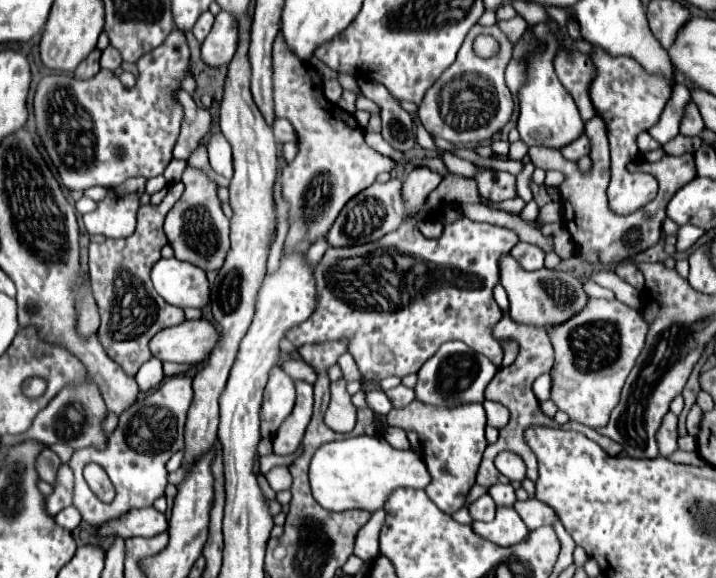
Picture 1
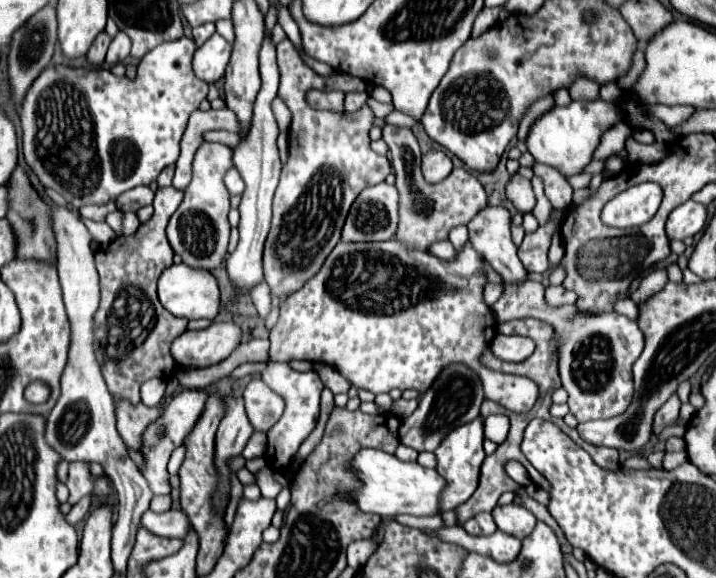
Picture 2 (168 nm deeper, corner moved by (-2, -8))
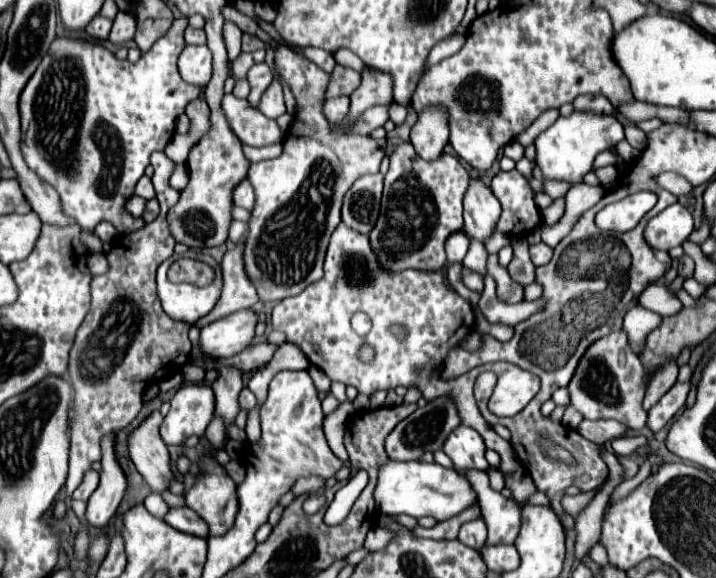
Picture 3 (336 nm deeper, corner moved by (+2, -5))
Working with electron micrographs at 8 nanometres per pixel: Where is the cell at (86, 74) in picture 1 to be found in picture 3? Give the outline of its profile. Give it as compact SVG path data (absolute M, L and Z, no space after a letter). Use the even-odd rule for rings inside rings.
M95 16L95 20L91 20L91 24L85 30L87 30L87 34L91 38L105 40L109 36L109 32L111 32L111 24L113 24L113 20L107 20L103 16Z

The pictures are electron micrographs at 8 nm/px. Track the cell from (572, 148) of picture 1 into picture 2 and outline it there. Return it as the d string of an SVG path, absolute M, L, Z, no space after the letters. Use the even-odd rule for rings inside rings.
M625 121L617 123L617 127L609 129L603 137L601 143L593 155L593 159L603 159L603 157L611 157L613 153L625 149L625 139L631 135L631 127L625 125Z

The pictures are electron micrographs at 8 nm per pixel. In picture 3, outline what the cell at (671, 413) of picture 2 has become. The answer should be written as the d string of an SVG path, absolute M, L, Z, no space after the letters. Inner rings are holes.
M667 364L665 368L661 368L659 372L655 372L651 378L649 378L649 384L647 384L647 392L645 392L645 400L643 400L643 408L649 410L653 408L661 396L665 396L665 392L669 392L669 388L673 388L673 384L677 382L677 364Z

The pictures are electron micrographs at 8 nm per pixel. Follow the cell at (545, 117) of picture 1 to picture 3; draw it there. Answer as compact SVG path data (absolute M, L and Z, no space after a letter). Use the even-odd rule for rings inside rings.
M573 110L569 116L559 116L553 126L549 126L547 130L543 130L537 136L535 164L541 168L545 178L567 180L571 184L577 184L577 182L581 182L581 178L587 172L591 172L595 156L607 148L617 146L621 140L625 140L623 124L619 122L619 118L615 114L601 116L601 114L593 114L593 112Z

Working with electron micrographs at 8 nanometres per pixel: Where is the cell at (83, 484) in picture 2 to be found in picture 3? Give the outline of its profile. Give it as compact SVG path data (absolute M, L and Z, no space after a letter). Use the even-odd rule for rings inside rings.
M155 152L151 156L151 166L155 168L153 174L153 186L157 192L157 200L161 204L159 216L151 222L145 224L141 230L135 230L131 234L119 234L111 250L105 254L109 262L109 270L105 274L93 276L91 280L91 310L85 316L83 324L77 330L77 338L71 350L71 360L69 360L69 380L73 382L75 398L73 398L73 428L71 428L71 452L69 452L69 476L67 476L67 498L75 492L75 488L81 484L83 474L91 470L91 464L95 460L101 460L101 440L107 434L117 434L123 428L127 428L137 414L143 408L143 392L149 386L149 382L159 382L169 376L173 376L183 364L189 362L191 354L191 340L187 336L189 324L179 322L169 318L157 298L155 292L155 270L159 268L161 262L165 262L173 254L175 240L169 234L167 228L167 210L179 200L179 192L169 186L169 176L173 172L173 162L163 154Z

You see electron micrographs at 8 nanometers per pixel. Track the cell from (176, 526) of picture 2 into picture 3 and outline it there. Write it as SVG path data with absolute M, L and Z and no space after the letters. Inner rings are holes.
M183 506L183 508L171 508L163 516L163 522L171 524L175 530L185 532L185 534L193 534L193 536L201 536L201 538L207 536L207 524L191 508L187 508L187 506Z

